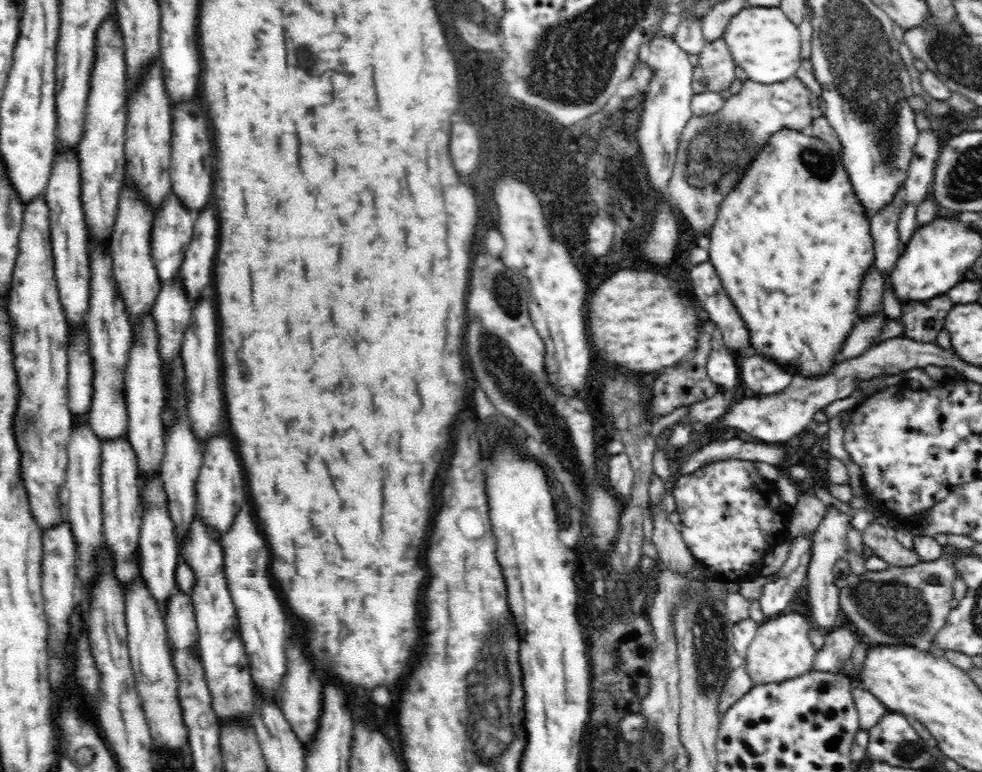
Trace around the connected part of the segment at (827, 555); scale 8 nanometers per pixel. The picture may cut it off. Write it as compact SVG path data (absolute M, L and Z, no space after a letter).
M828 506L828 516L822 518L822 522L818 524L816 534L814 534L812 558L808 566L805 586L811 600L812 621L822 631L824 631L824 628L834 626L838 613L841 612L839 603L840 587L834 584L835 577L832 573L835 562L838 559L843 559L845 562L848 561L851 570L854 570L856 574L864 574L866 566L868 566L868 562L862 557L858 557L848 546L848 541L846 541L846 522L848 522L848 519L846 519L846 515L843 512L836 509L835 506Z

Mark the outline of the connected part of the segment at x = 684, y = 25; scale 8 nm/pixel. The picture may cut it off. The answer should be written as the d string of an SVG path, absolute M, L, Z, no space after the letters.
M694 13L681 15L673 33L673 41L686 54L699 55L708 43L702 29L702 16Z

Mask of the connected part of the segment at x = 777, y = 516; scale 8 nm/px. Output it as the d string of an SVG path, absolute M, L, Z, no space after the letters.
M729 458L711 462L694 473L682 475L669 491L675 500L682 540L712 581L740 583L758 577L769 550L789 538L788 521L793 509L778 497L774 482L758 477L753 461Z

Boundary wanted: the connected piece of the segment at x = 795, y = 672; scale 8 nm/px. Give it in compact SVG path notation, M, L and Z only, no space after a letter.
M788 614L758 626L756 636L745 652L745 669L754 685L770 681L784 681L813 670L814 647L808 642L806 630L810 628L808 618L800 614Z

